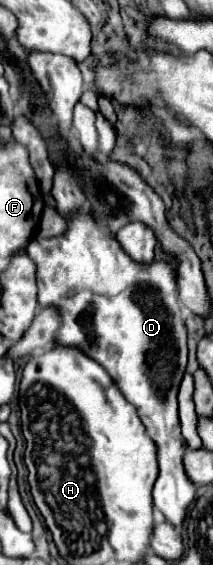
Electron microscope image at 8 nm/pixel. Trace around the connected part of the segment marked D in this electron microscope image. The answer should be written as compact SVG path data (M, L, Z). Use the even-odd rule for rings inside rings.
M78 208L66 216L66 232L54 238L34 238L28 244L28 256L36 262L36 278L38 278L38 304L42 308L54 306L62 310L60 328L56 332L54 342L60 346L76 346L88 358L96 360L116 382L118 390L124 398L136 408L142 424L146 426L148 436L158 446L158 464L160 474L154 484L154 506L164 514L164 518L180 528L186 516L188 504L196 496L196 486L188 480L182 456L186 450L186 442L180 434L178 420L178 386L186 372L186 322L184 312L178 302L178 284L176 284L176 260L154 260L152 264L136 264L122 252L120 242L112 232L100 228L96 220L92 220L92 212Z

